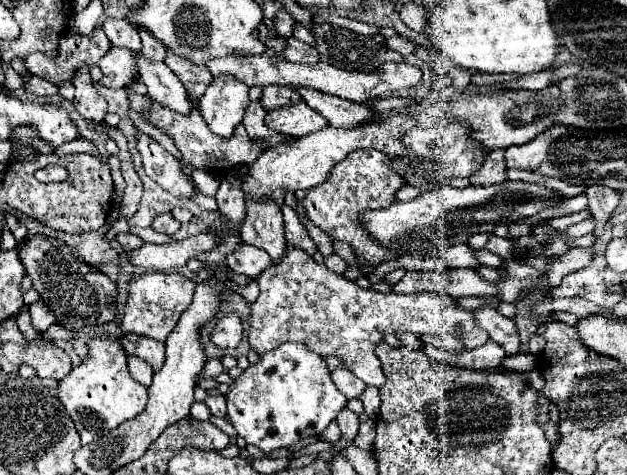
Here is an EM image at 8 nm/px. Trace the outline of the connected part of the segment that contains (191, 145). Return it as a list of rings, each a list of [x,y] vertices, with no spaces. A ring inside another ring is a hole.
[[[152,102],[152,110],[150,110],[150,116],[148,116],[150,122],[156,128],[160,128],[164,134],[168,134],[174,140],[176,148],[182,152],[184,158],[180,160],[180,164],[182,164],[186,174],[190,174],[190,168],[196,166],[196,168],[218,173],[218,176],[224,176],[228,170],[232,170],[238,164],[248,164],[250,166],[264,152],[256,142],[252,142],[252,138],[246,134],[242,124],[234,130],[232,138],[220,138],[214,132],[210,132],[210,128],[206,126],[206,122],[204,122],[204,118],[202,118],[202,114],[198,110],[198,102],[192,102],[192,104],[194,104],[192,114],[182,116],[178,112],[172,112],[172,110],[164,108],[158,102]]]

